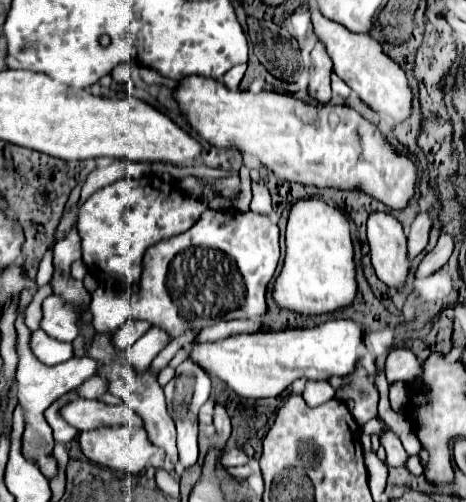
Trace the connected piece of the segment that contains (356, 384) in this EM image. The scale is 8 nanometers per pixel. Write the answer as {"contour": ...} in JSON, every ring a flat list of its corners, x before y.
{"contour":[[357,362,353,374,349,374,345,380,349,380,349,384,343,384,341,388,337,388,335,398,339,400,353,400,355,408,353,408,353,418,357,420,359,426,363,426,367,420,377,416,377,402,379,402,379,392,375,388,373,382,369,382,369,374,367,370]]}

